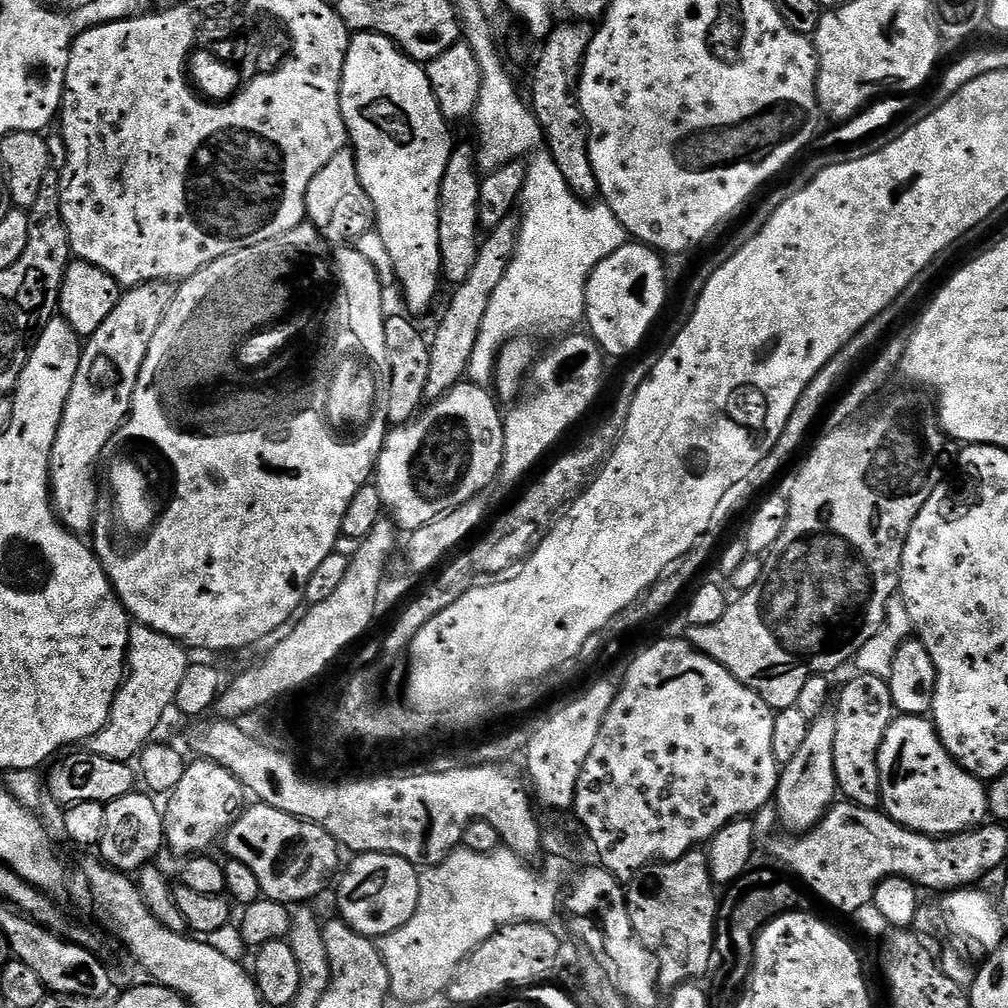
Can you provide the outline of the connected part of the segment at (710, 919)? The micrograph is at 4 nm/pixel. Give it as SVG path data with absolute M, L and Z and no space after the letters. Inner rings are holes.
M693 850L682 858L649 864L637 872L626 884L626 899L630 926L635 930L640 945L654 958L654 975L659 987L665 990L680 984L699 981L712 963L712 944L716 940L718 896L715 896L712 876L708 873L708 858L703 851Z

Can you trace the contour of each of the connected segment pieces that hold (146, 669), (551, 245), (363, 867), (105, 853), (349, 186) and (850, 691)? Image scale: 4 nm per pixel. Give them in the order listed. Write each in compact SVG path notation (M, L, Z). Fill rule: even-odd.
M133 623L128 630L126 675L116 692L106 726L98 730L90 741L90 751L102 758L132 762L139 757L141 748L153 739L156 727L167 708L173 707L178 685L190 663L189 653L179 640L172 640L158 630ZM185 652L185 653L184 653ZM152 736L152 737L151 737Z
M543 158L543 159L544 160L534 161L532 165L530 165L530 164L527 165L526 175L524 177L524 188L521 189L520 196L518 199L518 235L516 238L516 253L513 256L512 261L510 262L510 266L504 272L504 277L502 278L502 282L498 286L498 290L494 290L494 294L492 295L492 300L491 300L491 302L488 303L488 309L486 310L486 312L484 314L484 321L482 322L482 324L480 326L479 334L476 336L476 345L474 346L472 360L469 361L469 363L468 363L468 368L466 371L467 375L469 377L471 377L471 379L473 381L475 381L476 384L478 384L480 386L487 385L487 383L486 383L487 380L489 383L489 381L491 381L493 379L494 367L495 367L495 363L496 363L496 353L499 352L500 349L503 348L504 345L508 343L508 341L523 337L525 334L532 334L532 333L528 333L528 332L540 332L543 330L543 328L545 328L545 330L548 332L552 332L552 331L560 332L561 331L560 333L563 333L565 330L575 329L572 327L574 327L576 323L578 323L578 322L581 323L581 321L584 320L584 290L585 290L586 286L588 285L588 275L590 275L590 273L593 272L593 270L595 270L595 268L598 266L598 262L602 262L610 254L614 254L614 250L618 250L620 247L622 247L623 244L626 243L626 233L624 231L624 227L622 225L620 225L620 223L618 222L618 218L614 218L614 214L612 213L612 211L610 211L610 209L607 208L603 202L585 202L583 199L580 199L577 195L574 195L572 190L568 187L568 184L565 183L564 179L562 178L562 174L558 170L556 164L553 163L553 161L550 158Z
M362 852L342 872L336 888L336 908L340 911L337 913L358 934L379 938L410 922L420 893L420 872L415 864L388 852Z
M133 790L130 794L122 794L122 798L114 798L110 803L104 805L105 818L102 821L102 838L98 845L100 851L99 859L110 868L125 874L139 873L140 869L151 865L152 860L159 854L160 848L165 847L164 842L164 818L165 813L152 800L153 797L144 790Z
M347 147L338 150L338 154L334 154L334 158L330 158L330 162L326 162L326 166L322 166L318 174L314 174L314 180L306 190L304 211L310 217L311 224L316 227L317 233L332 244L348 242L354 235L361 236L373 231L372 203L358 178L356 158Z
M863 674L853 675L853 680L840 692L836 700L834 715L836 725L834 726L834 774L836 775L836 786L839 795L849 804L856 804L859 808L879 809L880 803L880 779L878 778L878 750L882 746L882 738L886 730L892 725L894 709L892 706L892 695L888 689L887 680L865 676Z

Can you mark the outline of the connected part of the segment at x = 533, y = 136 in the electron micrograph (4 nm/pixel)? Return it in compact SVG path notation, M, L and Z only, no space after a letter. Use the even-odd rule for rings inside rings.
M492 65L480 69L480 96L477 98L474 119L476 118L476 136L480 139L480 148L484 151L484 156L488 160L496 160L497 165L510 164L519 161L522 157L535 146L541 143L542 133L538 122L534 118L531 107L527 103L520 101L520 96L516 93L516 88L512 83L513 77L502 76Z

